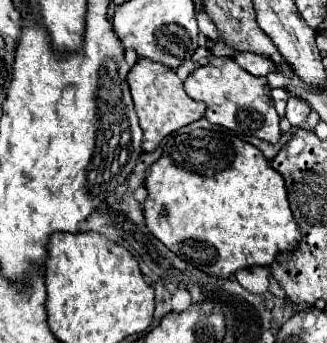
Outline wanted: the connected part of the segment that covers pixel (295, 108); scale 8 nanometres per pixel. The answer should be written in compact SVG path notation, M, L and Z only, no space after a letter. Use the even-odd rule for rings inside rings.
M289 97L285 117L289 119L289 123L291 123L295 129L299 129L299 127L305 125L305 121L307 121L307 117L309 117L309 111L311 111L311 109L309 109L309 105L307 105L305 101L295 99L295 97Z

